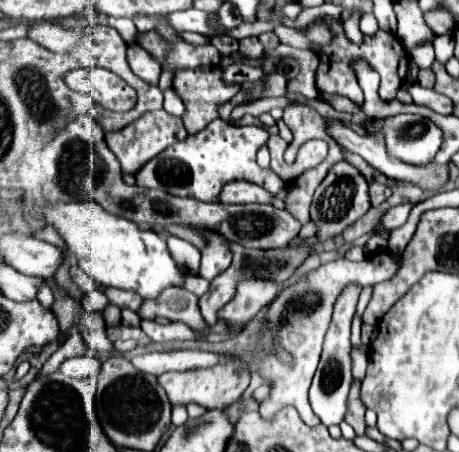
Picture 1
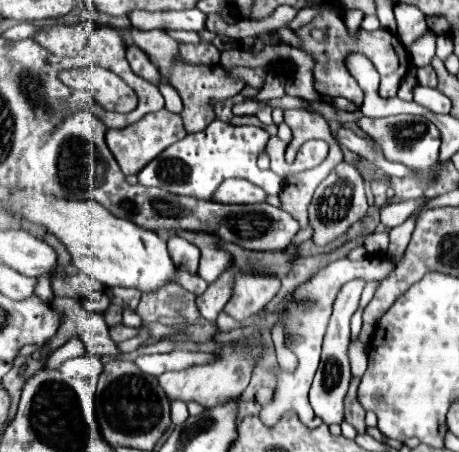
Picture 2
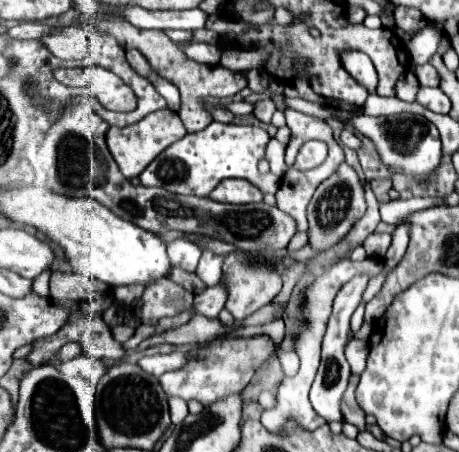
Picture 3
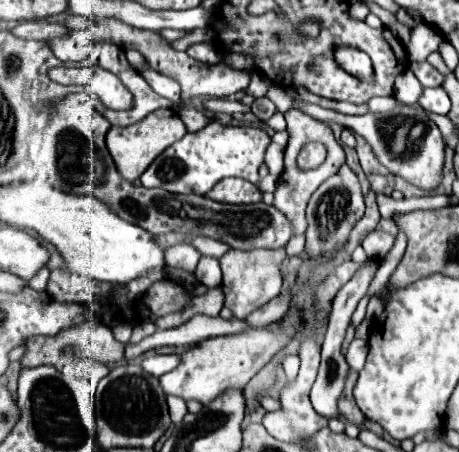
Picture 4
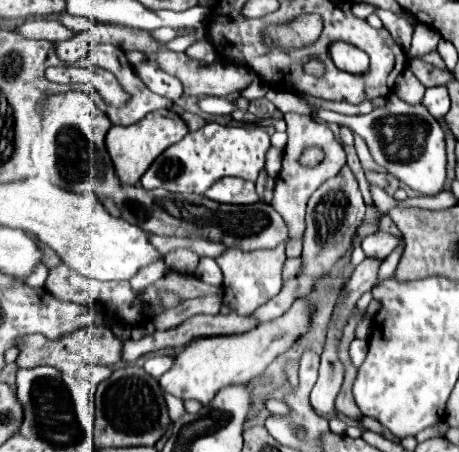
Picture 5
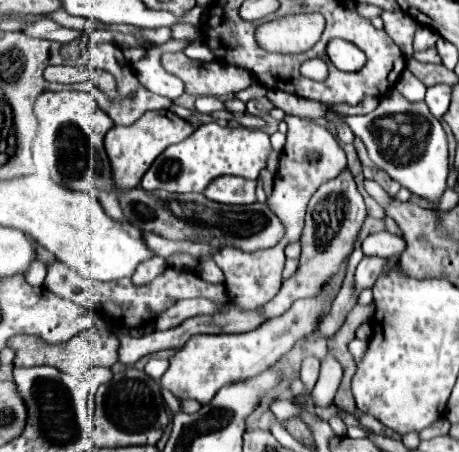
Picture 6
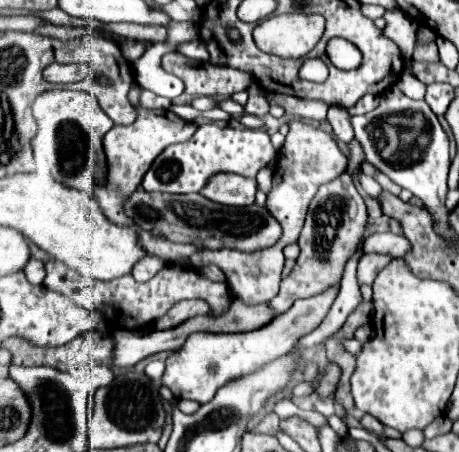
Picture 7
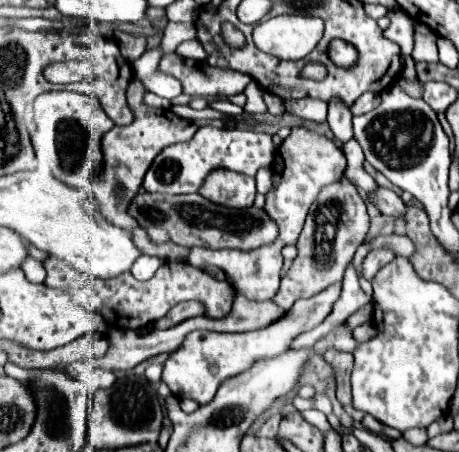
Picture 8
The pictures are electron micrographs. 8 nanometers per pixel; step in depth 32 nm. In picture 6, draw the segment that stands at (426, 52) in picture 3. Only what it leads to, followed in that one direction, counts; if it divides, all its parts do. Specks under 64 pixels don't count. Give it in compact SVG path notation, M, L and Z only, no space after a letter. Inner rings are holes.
M418 26L416 36L414 36L414 50L426 50L434 46L438 38L440 38L438 32L432 32L428 26Z

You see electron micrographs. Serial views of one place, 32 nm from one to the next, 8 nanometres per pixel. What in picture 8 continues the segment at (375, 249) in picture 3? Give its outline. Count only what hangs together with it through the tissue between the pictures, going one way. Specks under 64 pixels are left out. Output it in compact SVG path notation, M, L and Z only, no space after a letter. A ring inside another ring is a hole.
M390 234L390 236L376 236L372 238L372 248L380 248L384 244L390 244L392 250L404 258L410 258L416 248L414 248L414 242L408 238L408 236L398 236L398 234Z

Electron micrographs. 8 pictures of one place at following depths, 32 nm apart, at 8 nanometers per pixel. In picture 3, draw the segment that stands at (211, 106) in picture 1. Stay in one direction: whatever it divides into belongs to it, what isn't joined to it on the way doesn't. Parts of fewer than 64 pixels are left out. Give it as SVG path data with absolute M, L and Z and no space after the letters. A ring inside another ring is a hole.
M96 18L92 22L94 22L98 34L110 34L124 48L140 50L146 56L146 60L150 62L150 66L154 68L154 72L158 72L160 76L172 80L180 88L181 108L178 115L180 120L184 122L188 132L198 132L198 130L206 128L213 121L205 103L206 98L230 98L230 96L234 96L236 92L240 92L240 90L244 90L248 86L246 76L240 74L240 72L232 72L232 70L228 70L228 68L224 68L220 64L216 64L216 66L198 64L198 62L186 58L186 54L176 46L176 42L172 42L160 30L140 30L140 28L134 28L128 22L112 20L112 18L110 20Z

